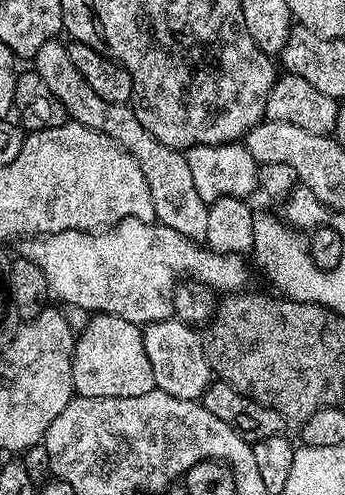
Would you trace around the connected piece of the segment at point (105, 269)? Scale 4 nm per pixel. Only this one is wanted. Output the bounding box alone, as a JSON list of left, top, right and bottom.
[23,220,249,325]

